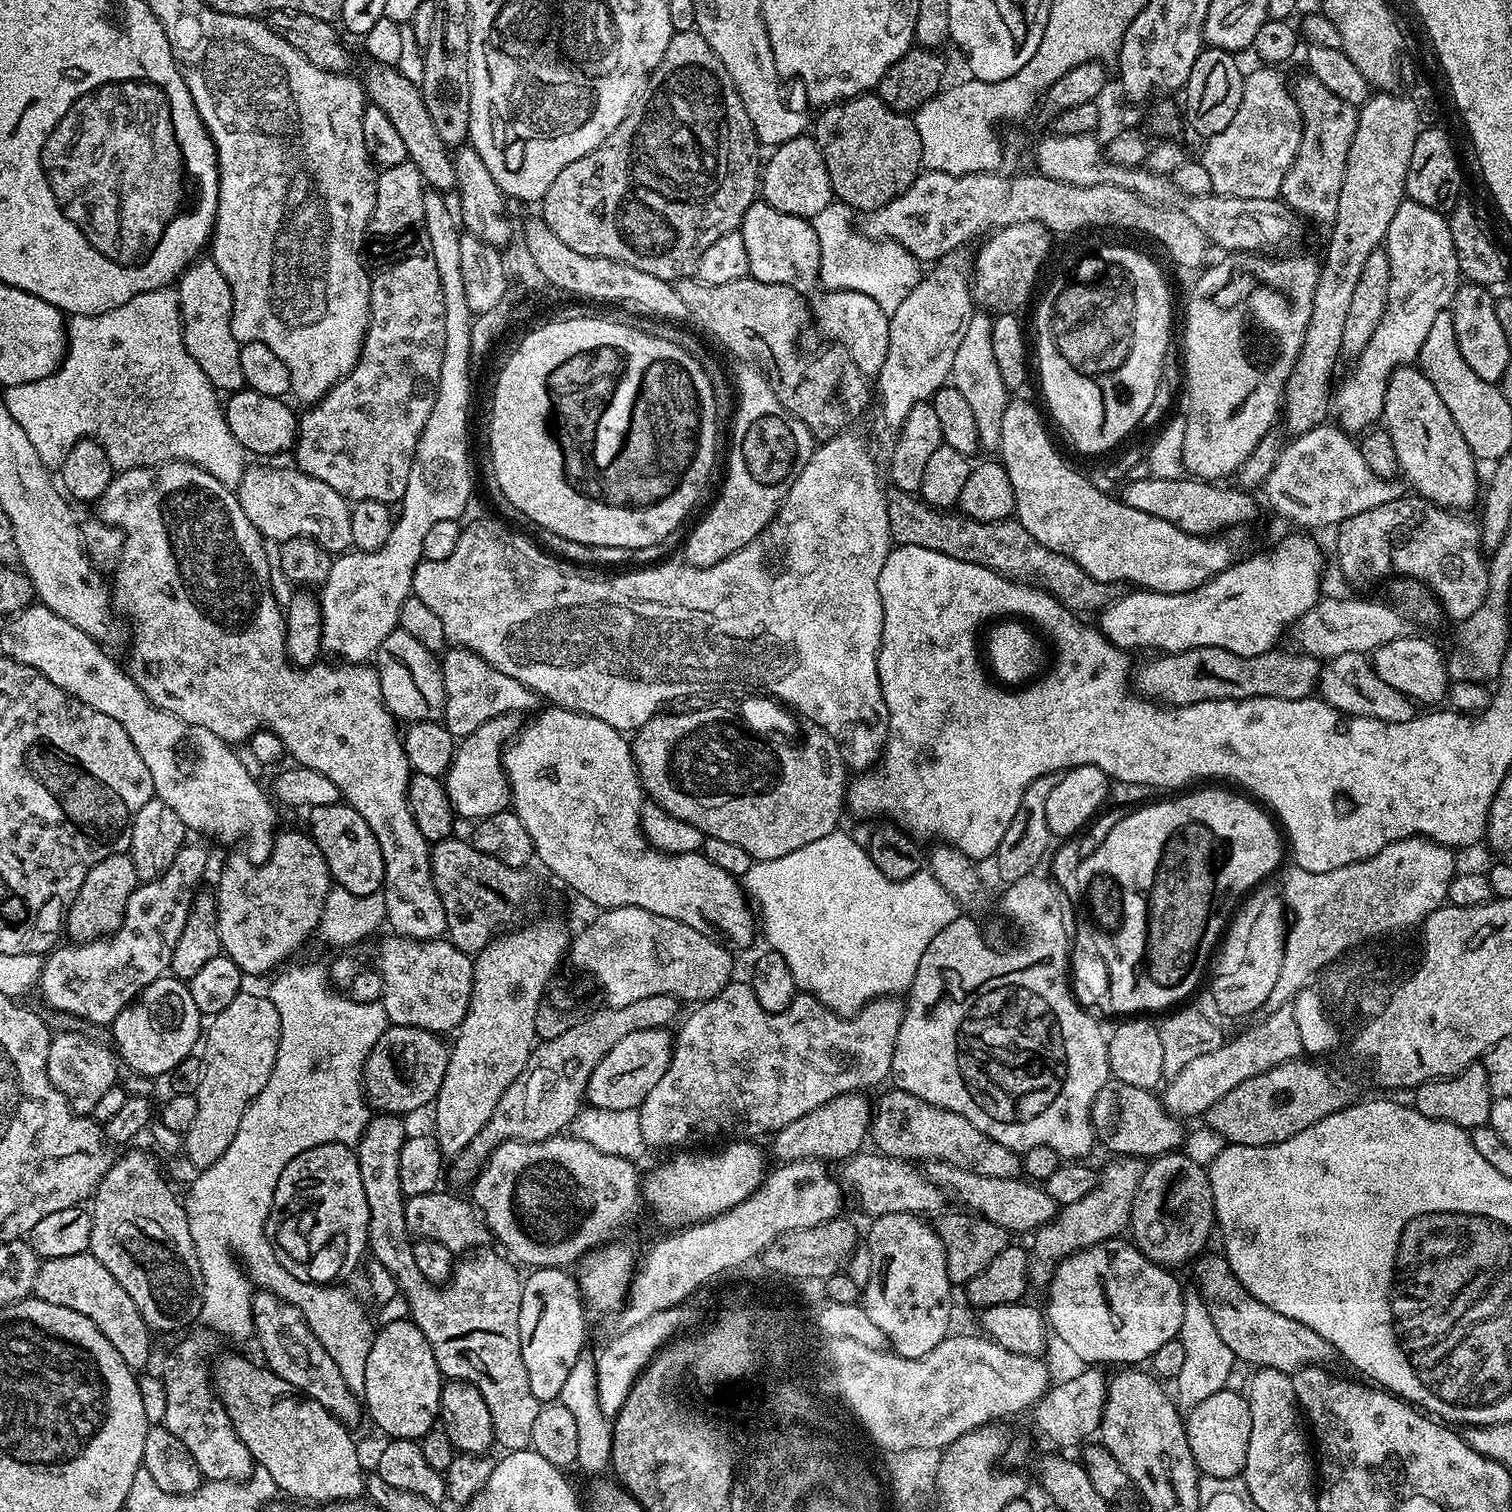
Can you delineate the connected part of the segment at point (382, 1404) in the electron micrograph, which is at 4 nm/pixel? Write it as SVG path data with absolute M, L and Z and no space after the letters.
M412 1319L391 1320L373 1335L370 1355L366 1358L362 1404L366 1416L385 1432L385 1437L419 1441L421 1436L437 1427L441 1383L440 1367L438 1362L434 1362L434 1350L430 1350L426 1334L418 1330Z

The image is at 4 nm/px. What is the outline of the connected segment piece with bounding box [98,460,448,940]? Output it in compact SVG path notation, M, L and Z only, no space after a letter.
M167 460L164 464L153 464L146 468L126 468L117 471L113 475L110 486L106 486L106 494L98 501L99 519L105 520L124 532L124 545L122 546L121 558L116 563L114 575L116 575L116 588L114 584L114 600L117 605L124 607L126 615L132 619L132 632L136 637L132 640L132 657L126 663L127 671L130 673L136 685L146 694L146 698L155 708L166 710L182 722L190 722L194 726L203 726L210 730L210 734L218 734L227 744L233 746L243 745L248 742L252 735L264 729L272 731L284 743L285 753L293 756L295 763L301 768L318 770L318 774L326 774L334 786L338 786L341 797L350 805L355 812L362 814L366 826L378 838L378 846L382 850L382 862L384 863L384 883L382 891L386 902L386 914L384 915L387 927L397 936L405 936L411 940L435 940L443 937L448 931L446 922L446 910L442 910L442 902L438 898L438 890L434 886L432 877L432 850L430 842L418 830L418 826L412 817L412 811L408 805L408 782L410 769L408 759L404 750L401 729L398 721L387 708L384 707L382 698L382 686L380 676L376 673L375 667L364 662L332 662L336 664L324 664L317 662L309 668L297 668L288 659L288 651L284 645L286 630L284 629L285 609L276 601L272 593L272 576L274 569L268 565L266 550L264 549L264 537L246 518L246 510L242 510L240 499L236 497L235 491L226 487L214 474L202 470L198 465L191 464L185 460Z

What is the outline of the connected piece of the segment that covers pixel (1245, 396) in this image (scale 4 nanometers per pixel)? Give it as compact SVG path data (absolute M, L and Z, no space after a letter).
M1234 252L1221 255L1217 264L1209 263L1199 273L1196 285L1188 296L1188 309L1184 312L1184 352L1182 351L1182 388L1188 391L1188 413L1182 416L1182 423L1186 426L1186 439L1183 440L1183 464L1185 471L1195 479L1205 482L1218 482L1230 475L1232 477L1253 453L1258 442L1273 431L1272 423L1277 423L1278 413L1282 408L1284 387L1294 370L1294 362L1302 350L1302 342L1306 338L1306 330L1310 326L1310 310L1314 310L1314 290L1318 286L1321 261L1312 256L1288 256L1285 260L1269 258L1255 252Z

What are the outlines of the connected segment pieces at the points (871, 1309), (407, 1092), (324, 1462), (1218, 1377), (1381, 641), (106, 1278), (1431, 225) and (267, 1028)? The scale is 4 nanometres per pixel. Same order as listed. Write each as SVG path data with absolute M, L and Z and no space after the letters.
M907 1212L906 1214L886 1214L885 1216L875 1217L871 1221L872 1225L868 1228L868 1260L872 1265L868 1268L868 1281L862 1284L862 1307L866 1318L880 1332L881 1337L886 1338L890 1343L891 1351L897 1356L905 1356L907 1360L910 1358L918 1358L922 1354L930 1354L930 1350L934 1350L934 1346L938 1346L938 1342L942 1342L944 1337L949 1335L950 1328L948 1323L952 1320L952 1291L954 1285L952 1279L948 1276L948 1267L946 1266L946 1258L944 1254L944 1244L940 1241L939 1233L934 1227L926 1224L917 1213Z
M393 1024L388 1027L374 1042L370 1054L364 1063L364 1094L367 1103L373 1109L384 1114L405 1114L404 1112L416 1112L435 1101L438 1090L442 1086L442 1078L446 1078L446 1066L448 1065L449 1045L443 1044L441 1037L435 1032L427 1032L424 1028L407 1028Z
M224 1356L210 1372L212 1387L216 1389L216 1396L222 1402L238 1438L250 1450L253 1461L259 1467L265 1468L270 1478L274 1478L277 1489L284 1492L285 1497L293 1501L309 1500L312 1504L323 1506L332 1504L335 1500L355 1501L355 1496L363 1497L366 1492L366 1471L360 1465L360 1452L352 1441L347 1427L335 1420L314 1398L301 1396L290 1382L278 1378L263 1363L255 1364L244 1356Z
M1196 1290L1185 1291L1178 1339L1182 1342L1182 1350L1186 1350L1186 1359L1182 1361L1182 1374L1176 1376L1174 1384L1175 1387L1180 1387L1179 1403L1190 1410L1198 1402L1210 1398L1210 1394L1218 1394L1229 1387L1228 1379L1232 1376L1232 1367L1237 1367L1238 1361L1230 1346L1222 1342L1206 1308L1206 1302Z
M1332 596L1329 600L1321 598L1309 612L1302 614L1302 618L1296 621L1295 647L1326 662L1338 654L1347 652L1371 654L1376 649L1386 646L1386 642L1413 635L1413 621L1399 607L1397 608L1379 604L1376 600L1351 600L1348 596Z
M91 1251L70 1254L70 1258L50 1258L43 1261L38 1276L34 1278L32 1296L54 1306L66 1306L66 1310L74 1310L90 1318L90 1322L94 1322L94 1326L102 1330L110 1346L114 1346L114 1350L122 1354L128 1368L144 1370L149 1367L148 1351L152 1348L153 1333L142 1314L138 1314L138 1306L134 1306L130 1294L122 1290L118 1278L114 1278L114 1274L110 1274L110 1270L106 1270L106 1266L102 1266L102 1262L98 1262Z
M1405 199L1394 213L1390 221L1390 230L1386 237L1386 251L1390 258L1390 294L1386 302L1386 310L1382 322L1378 322L1378 330L1370 337L1370 342L1361 350L1352 373L1344 380L1344 385L1334 392L1334 416L1337 416L1339 427L1349 434L1363 434L1373 427L1384 415L1386 402L1386 386L1394 374L1394 370L1412 366L1420 359L1422 342L1426 342L1426 333L1438 314L1449 311L1457 288L1462 283L1458 258L1454 254L1454 238L1450 238L1450 226L1445 213L1430 210L1430 206L1422 206L1418 202Z
M241 990L226 1010L211 1017L209 1024L212 1025L209 1028L207 1025L202 1040L201 1084L195 1093L198 1114L194 1114L192 1129L183 1133L183 1155L188 1155L196 1170L210 1167L226 1154L226 1146L234 1142L242 1114L254 1102L262 1086L266 1086L270 1070L274 1070L280 1041L278 1009L267 994L259 996L256 992Z

